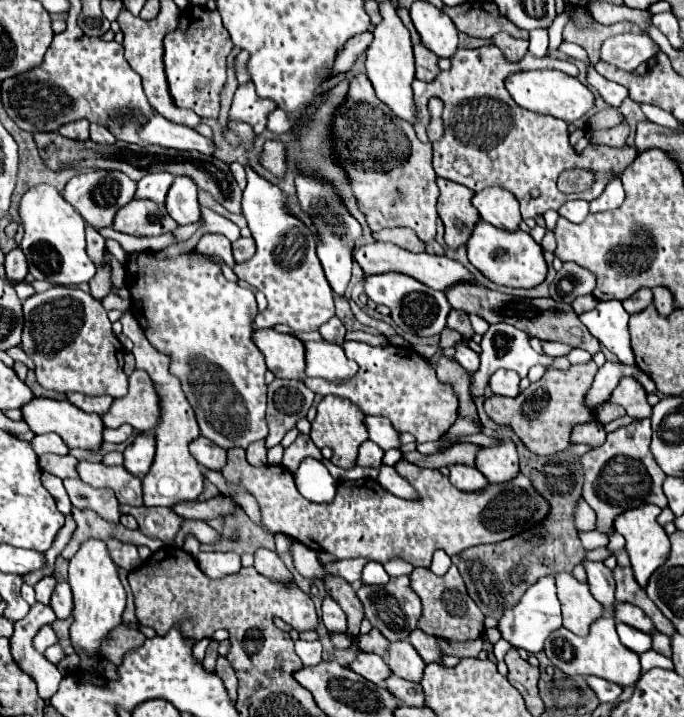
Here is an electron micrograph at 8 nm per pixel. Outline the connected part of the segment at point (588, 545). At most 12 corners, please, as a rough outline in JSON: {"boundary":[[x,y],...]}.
{"boundary":[[599,531],[579,532],[585,550],[606,547],[609,537]]}

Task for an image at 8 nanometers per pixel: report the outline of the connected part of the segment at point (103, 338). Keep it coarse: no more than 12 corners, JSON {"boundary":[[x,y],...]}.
{"boundary":[[90,293],[24,301],[22,349],[44,389],[128,393],[124,349]]}

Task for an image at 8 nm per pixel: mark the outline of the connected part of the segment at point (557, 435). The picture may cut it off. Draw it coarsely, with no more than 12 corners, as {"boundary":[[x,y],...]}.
{"boundary":[[598,367],[548,369],[518,397],[484,409],[536,455],[570,445]]}

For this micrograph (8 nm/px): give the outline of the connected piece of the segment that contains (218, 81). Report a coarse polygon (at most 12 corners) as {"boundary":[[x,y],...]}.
{"boundary":[[186,7],[164,37],[174,103],[218,119],[234,45],[218,11]]}

